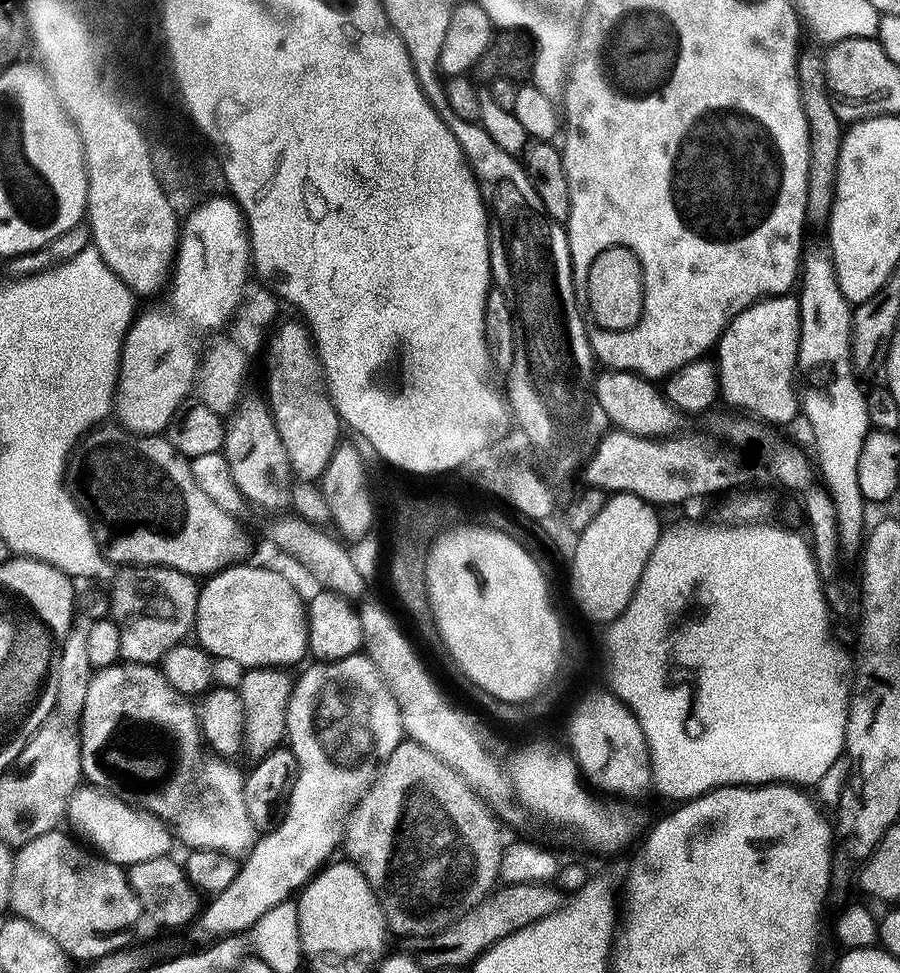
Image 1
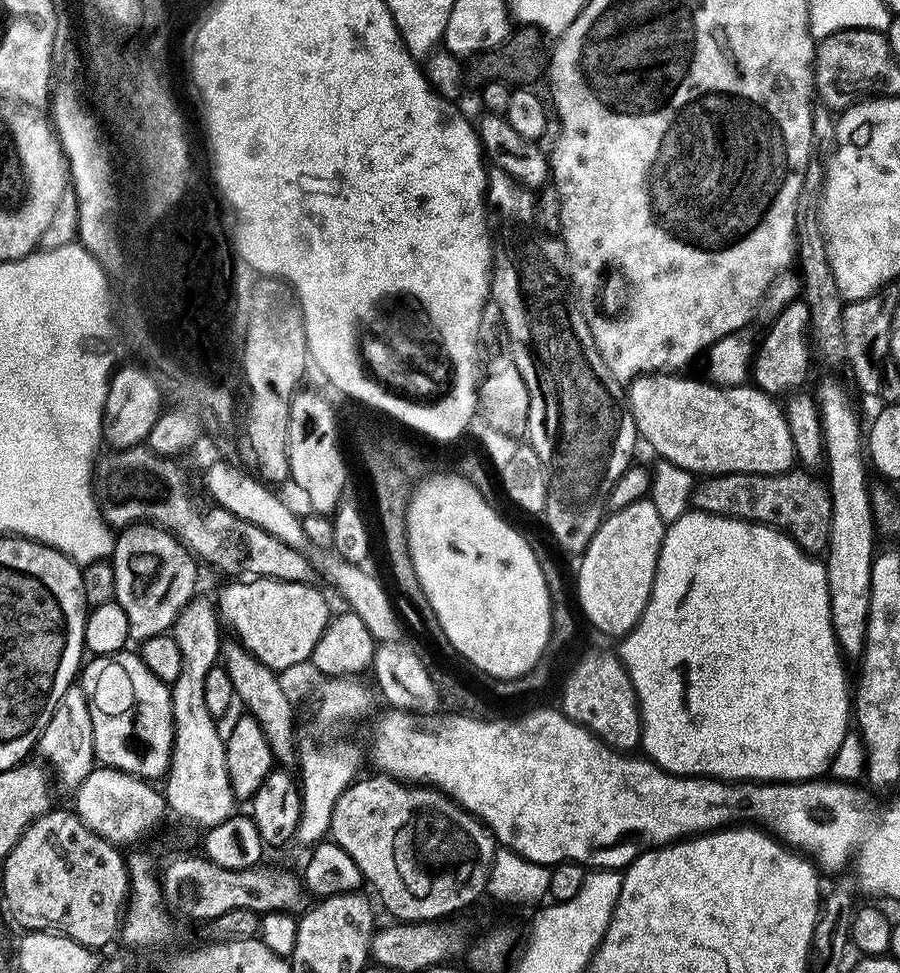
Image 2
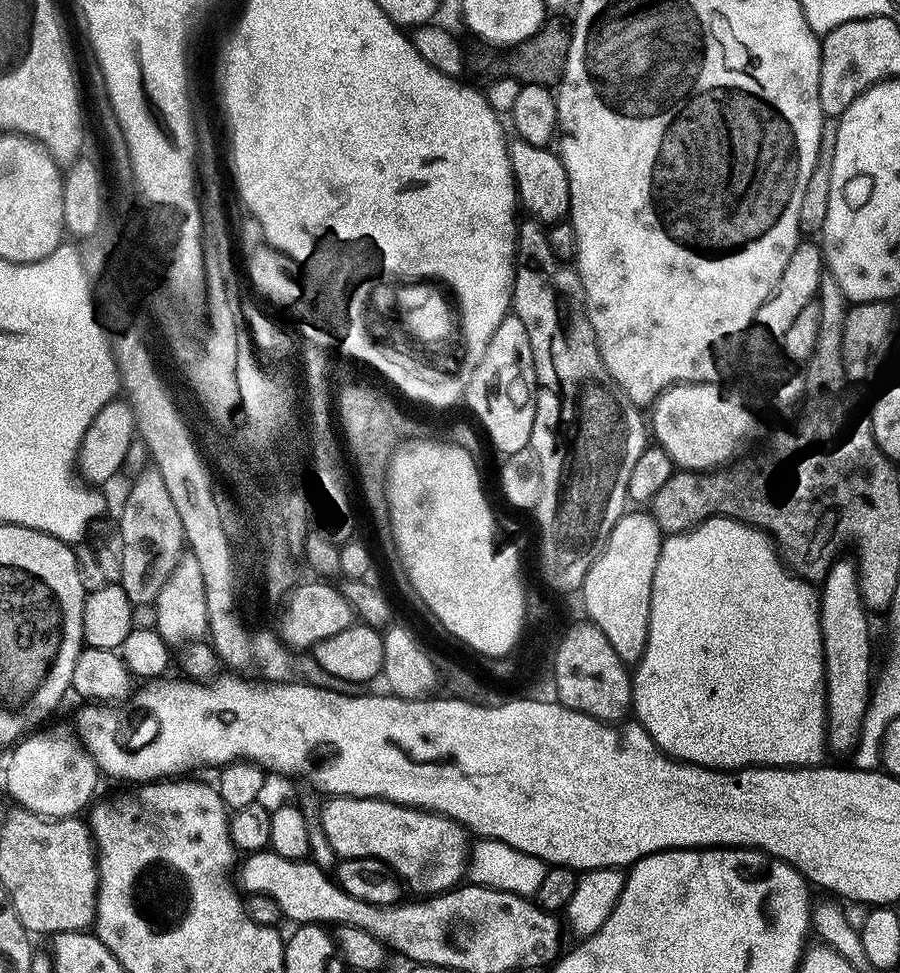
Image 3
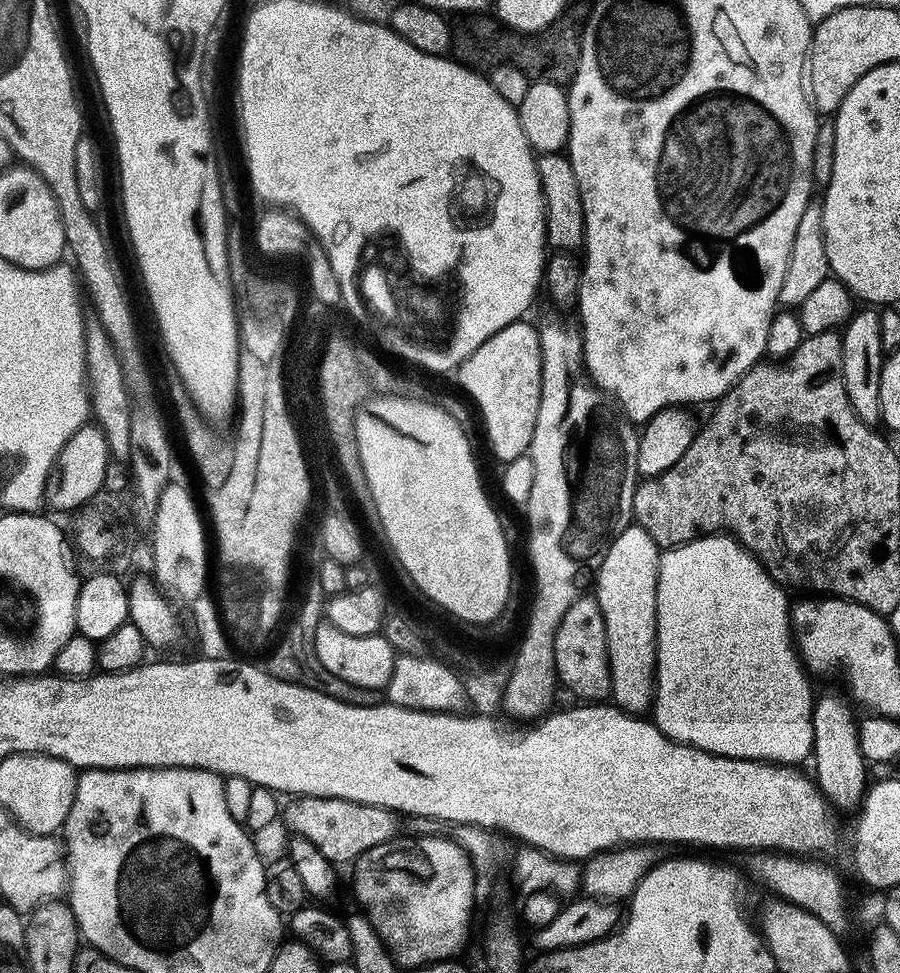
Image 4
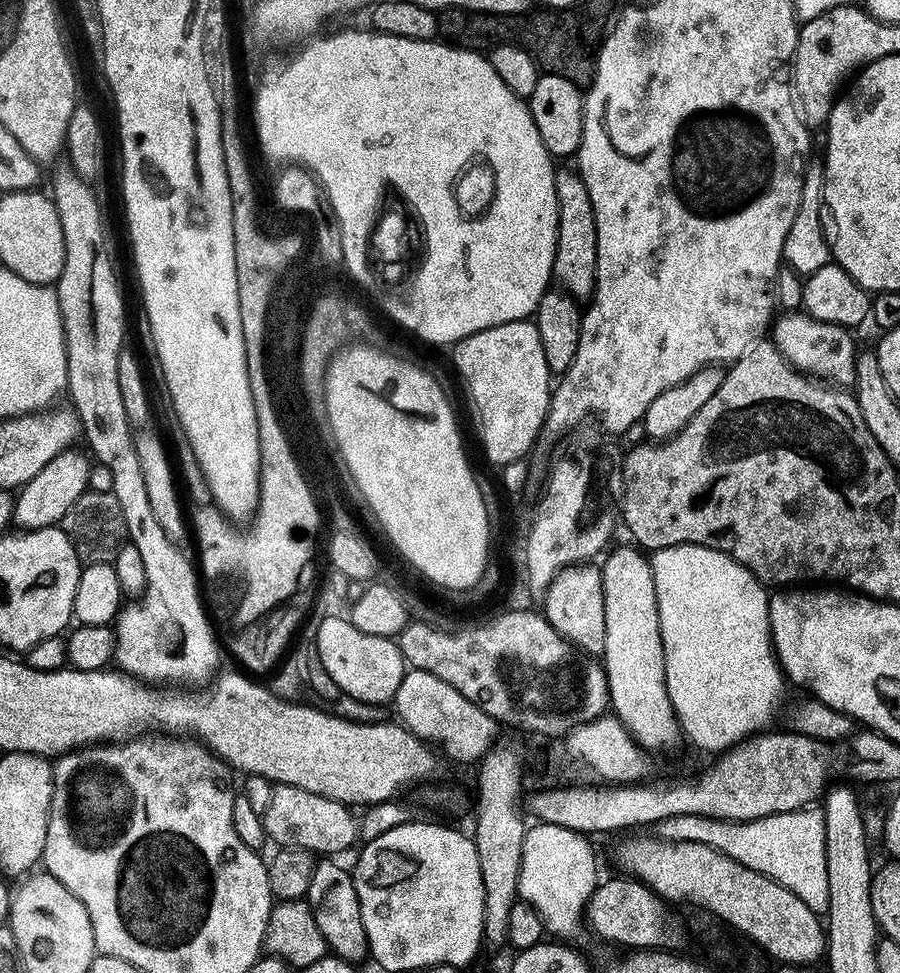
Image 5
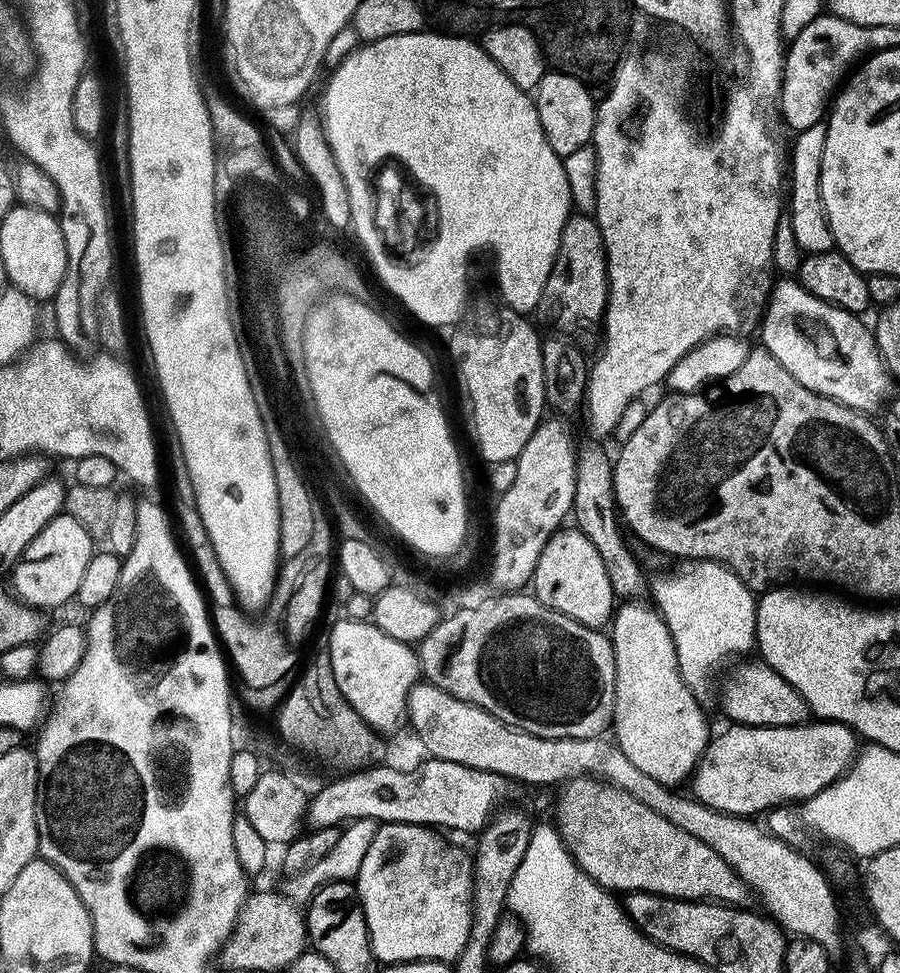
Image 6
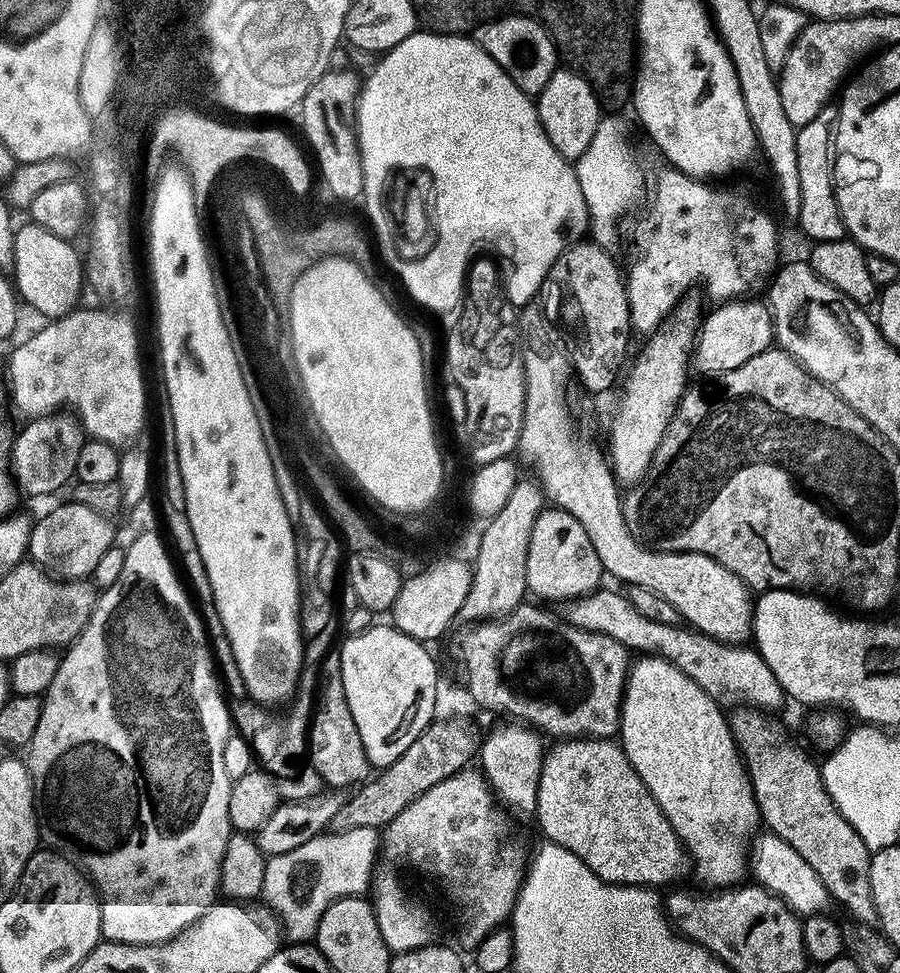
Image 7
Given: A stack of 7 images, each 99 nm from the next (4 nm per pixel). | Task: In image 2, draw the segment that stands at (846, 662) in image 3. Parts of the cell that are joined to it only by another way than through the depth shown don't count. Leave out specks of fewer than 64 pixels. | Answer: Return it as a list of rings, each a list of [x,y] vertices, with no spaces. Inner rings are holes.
[[[824,379],[814,390],[814,397],[820,413],[824,462],[828,470],[826,487],[831,498],[831,526],[828,527],[828,546],[824,554],[827,589],[830,590],[830,622],[841,653],[848,658],[859,658],[864,652],[866,640],[866,622],[870,614],[870,570],[876,550],[876,523],[872,515],[871,493],[866,486],[868,472],[862,426],[860,428],[854,406],[838,381]]]

